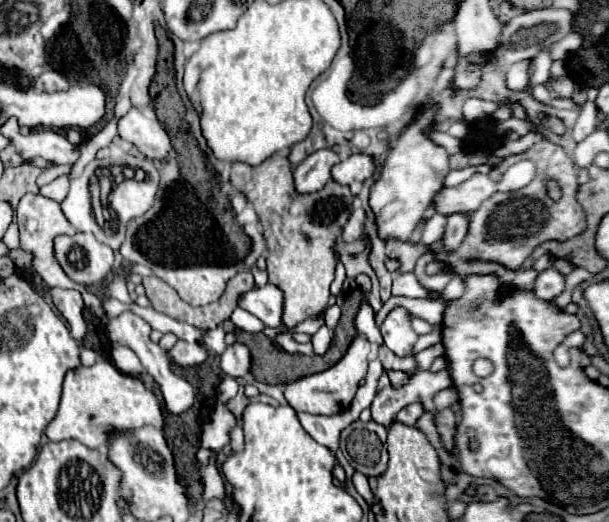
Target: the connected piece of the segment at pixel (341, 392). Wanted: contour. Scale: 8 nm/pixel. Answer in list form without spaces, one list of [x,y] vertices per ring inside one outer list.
[[[357,338],[353,340],[353,344],[349,346],[347,354],[331,368],[319,372],[319,374],[311,374],[305,378],[299,378],[291,384],[285,386],[285,400],[289,402],[289,406],[293,406],[295,410],[305,410],[311,414],[339,414],[343,410],[347,410],[347,406],[351,404],[359,382],[365,378],[367,374],[367,354],[369,354],[371,346],[367,342],[367,338]]]

